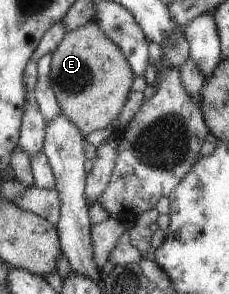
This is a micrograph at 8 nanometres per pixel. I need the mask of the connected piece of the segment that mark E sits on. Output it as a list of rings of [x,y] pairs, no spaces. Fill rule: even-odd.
[[[92,20],[75,28],[73,31],[64,33],[60,42],[51,52],[49,77],[51,80],[50,89],[54,93],[61,112],[74,123],[74,126],[79,129],[83,137],[93,130],[104,128],[118,113],[120,114],[126,97],[132,91],[132,82],[134,80],[134,74],[128,59],[109,38],[106,38],[106,35]]]

